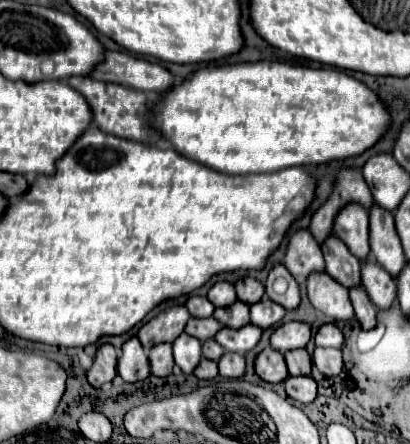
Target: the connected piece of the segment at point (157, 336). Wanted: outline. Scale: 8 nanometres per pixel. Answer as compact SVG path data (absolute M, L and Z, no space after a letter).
M169 307L163 313L159 313L137 333L143 349L151 349L159 343L173 343L183 333L189 317L191 315L185 307Z

